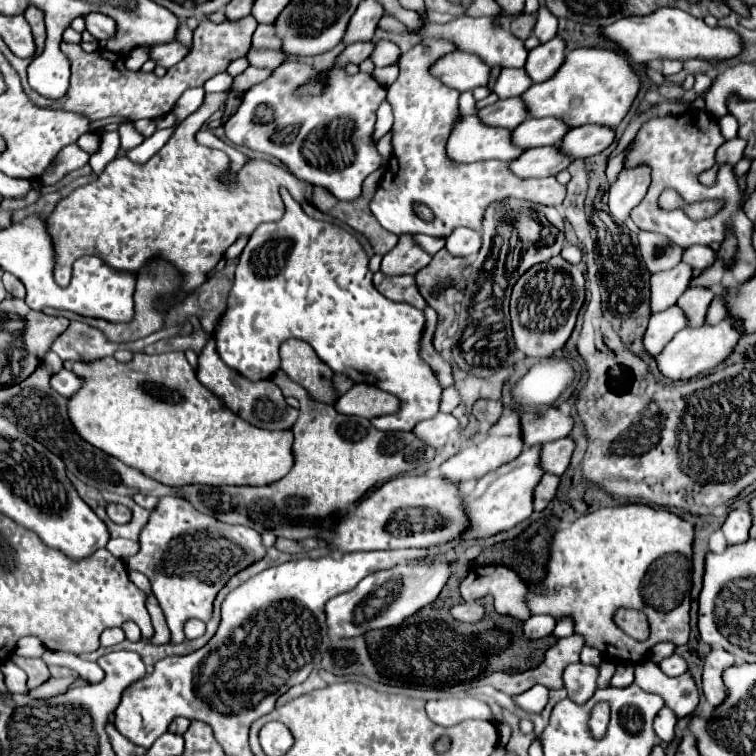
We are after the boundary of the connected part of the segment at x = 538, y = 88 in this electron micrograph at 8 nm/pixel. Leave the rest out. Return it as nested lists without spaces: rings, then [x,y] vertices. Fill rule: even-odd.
[[[579,47],[567,53],[557,73],[543,81],[533,83],[523,95],[523,103],[529,117],[555,117],[569,129],[581,125],[617,127],[627,115],[635,95],[639,91],[639,75],[633,71],[629,59],[623,53],[599,47]]]

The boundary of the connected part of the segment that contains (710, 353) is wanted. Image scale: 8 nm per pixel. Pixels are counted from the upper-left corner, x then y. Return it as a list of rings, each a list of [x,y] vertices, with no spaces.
[[[723,319],[719,325],[701,325],[699,329],[683,329],[679,331],[661,353],[655,355],[659,375],[671,381],[687,381],[697,375],[703,375],[717,367],[733,349],[733,345],[739,341],[739,331],[731,327],[727,319]]]

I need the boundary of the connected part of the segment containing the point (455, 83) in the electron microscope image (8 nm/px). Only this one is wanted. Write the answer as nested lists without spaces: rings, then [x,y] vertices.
[[[453,51],[439,57],[429,71],[437,79],[441,79],[447,87],[453,87],[457,91],[469,91],[479,85],[487,85],[491,67],[485,65],[473,53]]]

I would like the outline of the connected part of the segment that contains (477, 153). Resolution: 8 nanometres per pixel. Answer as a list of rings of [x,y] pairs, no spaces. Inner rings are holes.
[[[459,115],[446,143],[447,155],[459,163],[473,163],[481,159],[511,161],[521,153],[521,149],[511,145],[509,135],[511,131],[507,129],[479,125],[475,115]]]

